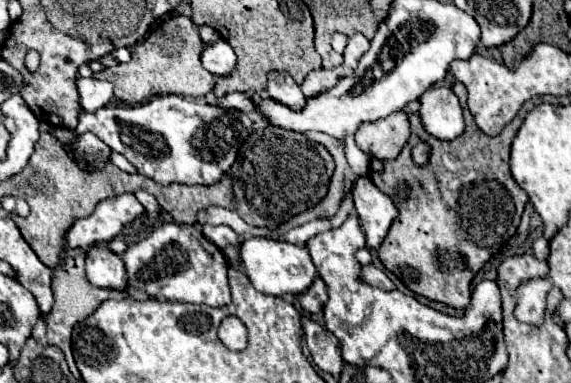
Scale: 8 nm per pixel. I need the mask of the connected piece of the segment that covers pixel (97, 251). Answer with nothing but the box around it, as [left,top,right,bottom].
[85,243,127,291]

